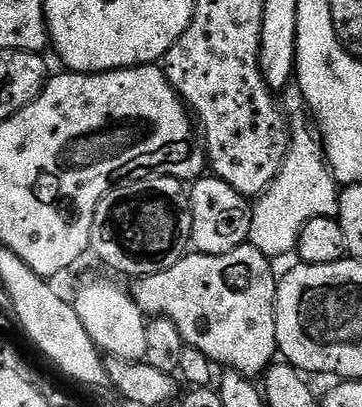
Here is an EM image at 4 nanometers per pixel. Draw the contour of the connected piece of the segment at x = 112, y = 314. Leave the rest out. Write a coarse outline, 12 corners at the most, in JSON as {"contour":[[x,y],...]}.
{"contour":[[90,282],[72,298],[103,355],[143,361],[148,318],[127,291]]}

